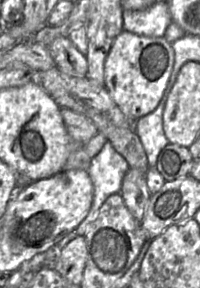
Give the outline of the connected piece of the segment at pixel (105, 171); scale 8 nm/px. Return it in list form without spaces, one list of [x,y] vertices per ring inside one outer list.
[[[108,141],[92,158],[88,173],[94,186],[93,201],[88,214],[75,229],[76,235],[84,236],[105,200],[112,194],[120,193],[123,178],[129,169],[126,159]]]

